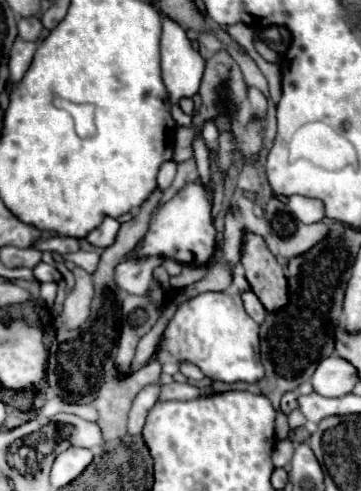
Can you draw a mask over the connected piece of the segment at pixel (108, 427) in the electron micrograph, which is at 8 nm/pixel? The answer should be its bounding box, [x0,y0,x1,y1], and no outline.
[93,361,161,441]

